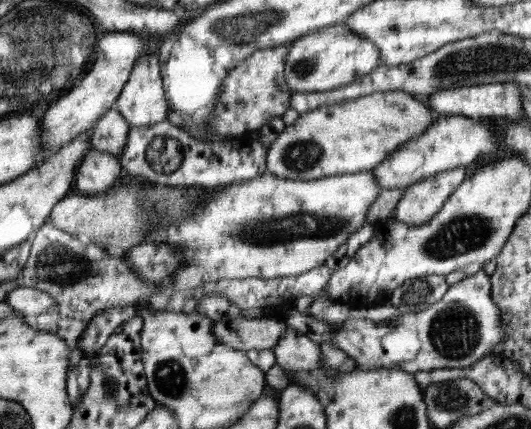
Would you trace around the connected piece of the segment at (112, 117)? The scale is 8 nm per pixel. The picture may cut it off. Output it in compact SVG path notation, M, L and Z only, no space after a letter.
M117 110L103 114L91 129L91 147L121 159L130 136L130 123Z

